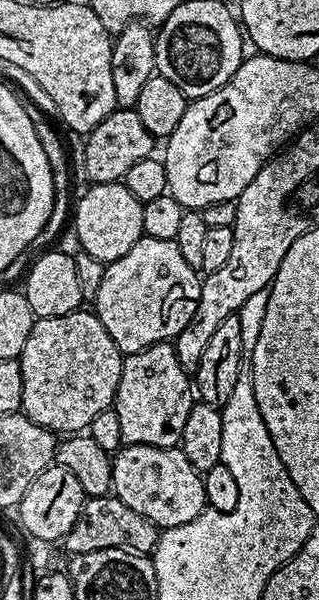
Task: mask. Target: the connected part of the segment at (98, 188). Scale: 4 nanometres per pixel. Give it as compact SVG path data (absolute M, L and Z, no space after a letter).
M119 181L89 184L83 190L80 202L74 205L74 221L76 217L76 237L80 240L79 248L86 255L94 255L94 259L105 263L114 259L122 259L134 243L144 236L142 227L142 211L144 202L134 199L128 188Z

